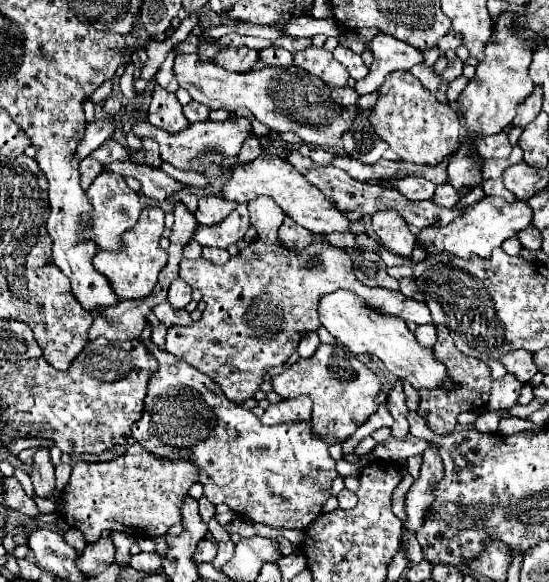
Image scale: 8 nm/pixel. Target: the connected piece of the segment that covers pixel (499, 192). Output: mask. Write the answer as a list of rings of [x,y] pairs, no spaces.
[[[496,178],[496,180],[484,180],[482,182],[482,190],[486,196],[502,196],[506,202],[514,202],[514,194],[510,194],[504,184],[502,184],[502,178]]]

